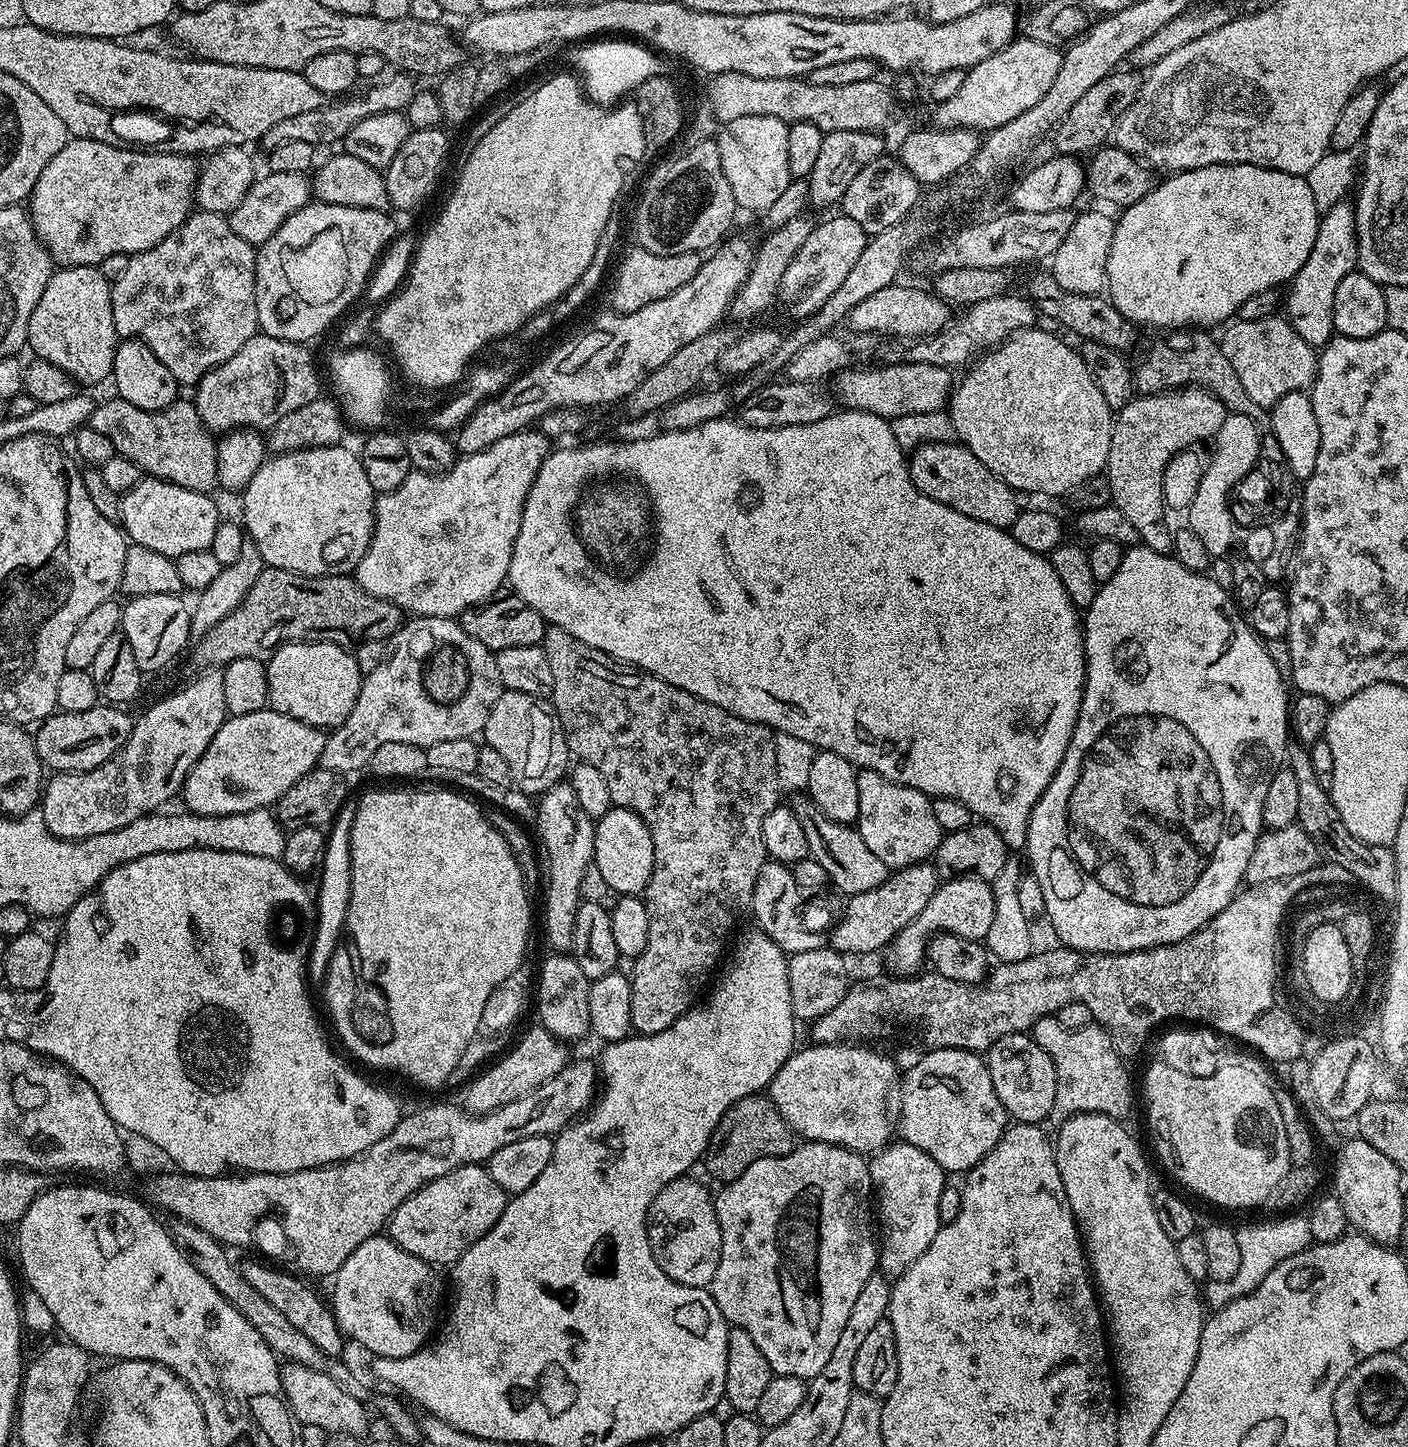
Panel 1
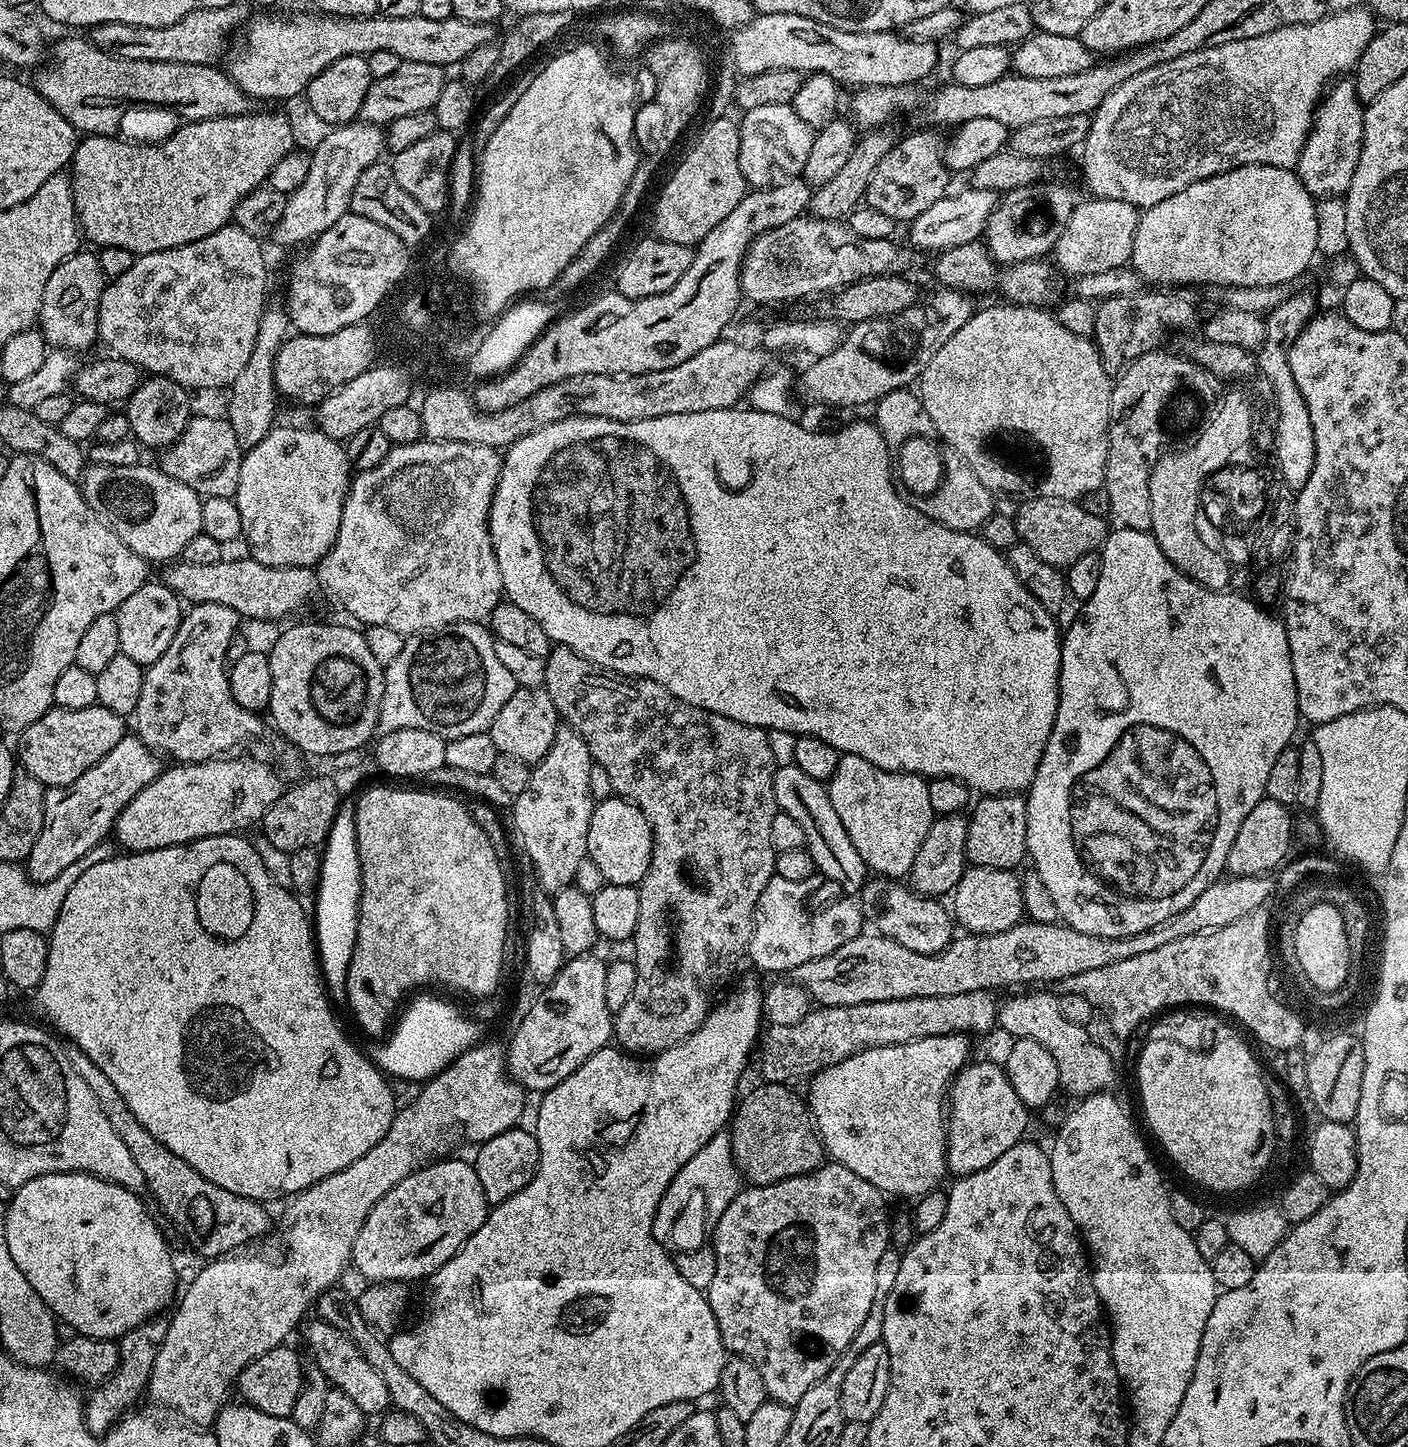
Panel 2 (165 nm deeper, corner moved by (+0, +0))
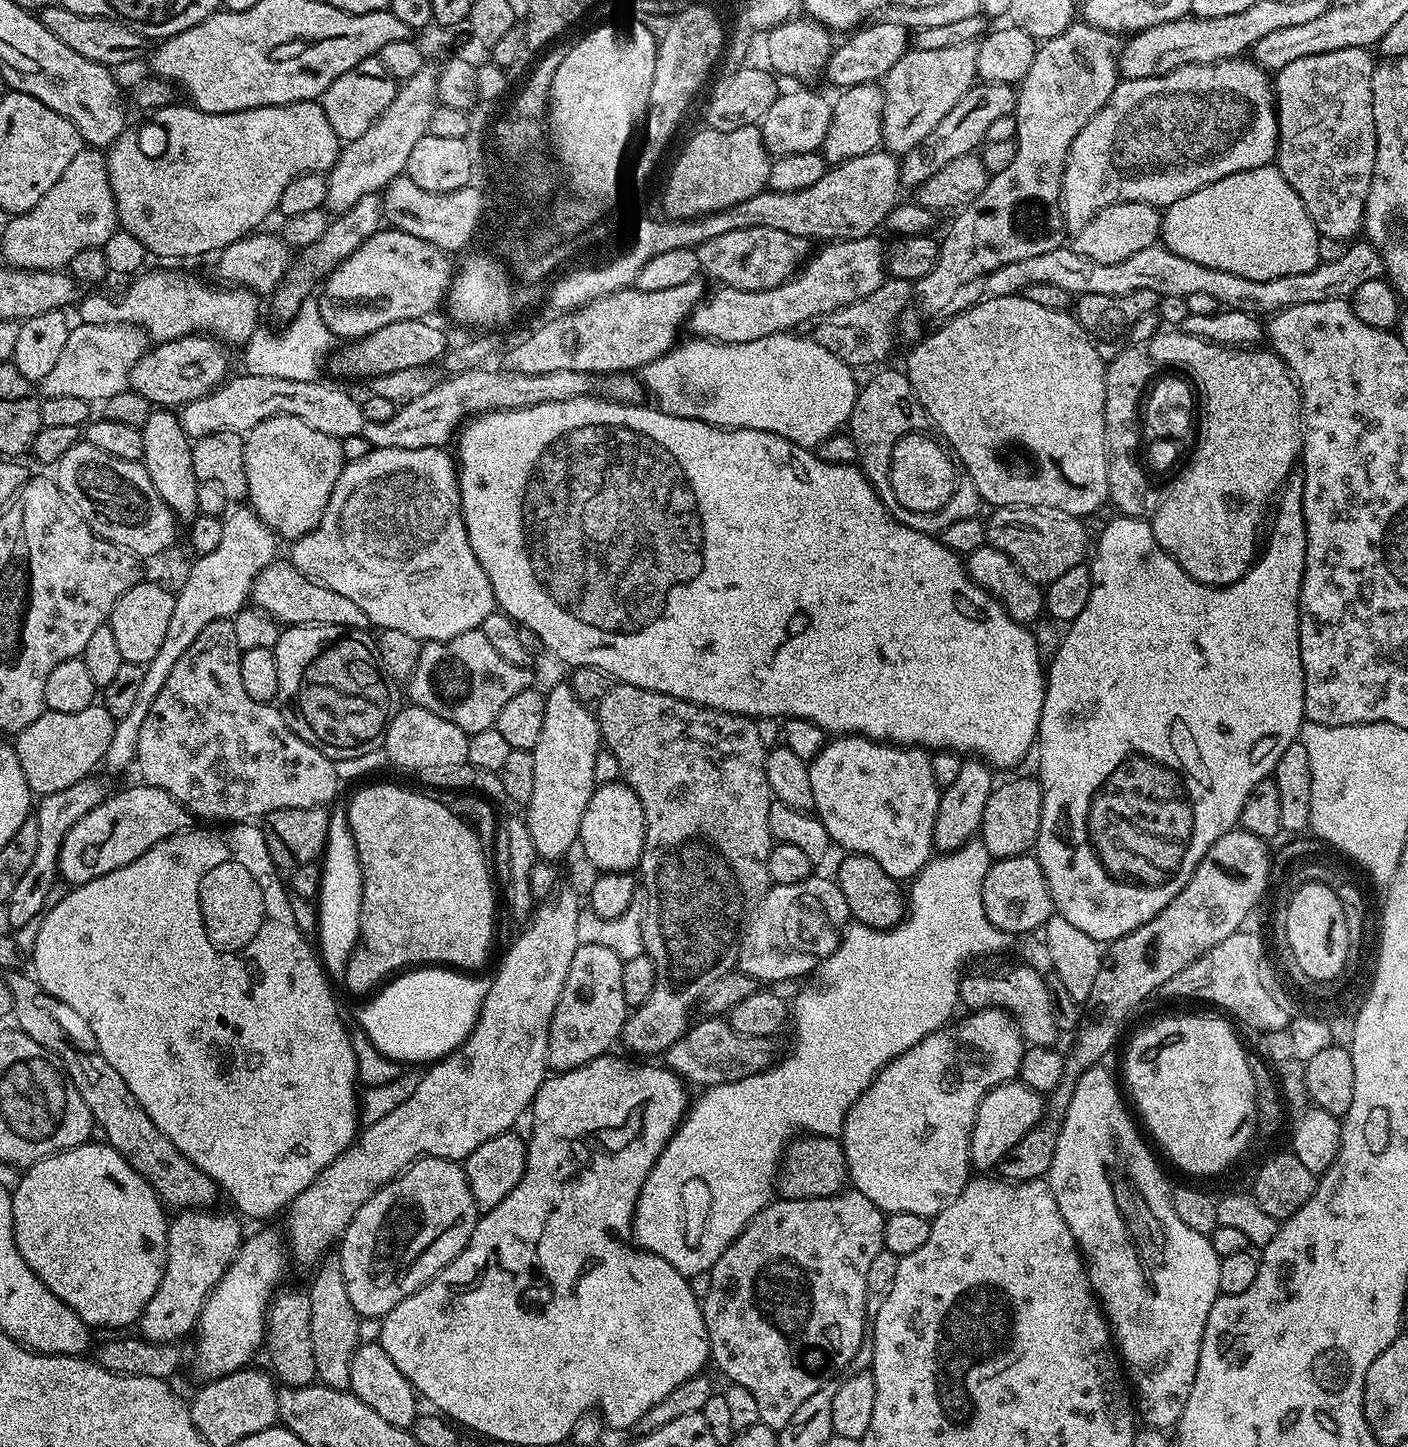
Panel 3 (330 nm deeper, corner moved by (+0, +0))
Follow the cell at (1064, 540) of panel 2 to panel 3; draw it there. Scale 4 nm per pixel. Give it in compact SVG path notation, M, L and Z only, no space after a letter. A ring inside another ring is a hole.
M997 507L992 517L986 520L986 540L989 545L1005 552L1034 583L1046 586L1054 582L1054 578L1062 578L1066 570L1074 570L1074 566L1085 563L1090 552L1088 532L1084 529L1085 521L1075 516L1065 516L1055 510L1041 510L1038 508L1001 508Z

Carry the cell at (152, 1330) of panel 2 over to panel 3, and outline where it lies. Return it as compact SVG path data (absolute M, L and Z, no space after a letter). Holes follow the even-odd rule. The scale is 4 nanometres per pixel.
M184 1210L171 1217L168 1225L168 1261L162 1282L158 1282L154 1298L146 1302L146 1310L138 1321L139 1335L151 1344L183 1341L183 1336L195 1329L208 1295L240 1250L241 1221L231 1211L208 1211L212 1210Z

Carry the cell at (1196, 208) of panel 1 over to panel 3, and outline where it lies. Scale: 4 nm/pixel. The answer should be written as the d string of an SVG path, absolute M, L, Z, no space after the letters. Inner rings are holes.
M1267 164L1254 170L1230 174L1162 212L1162 243L1190 262L1242 274L1242 278L1269 280L1286 274L1306 274L1319 258L1320 231L1314 226L1302 198L1286 182L1279 167Z

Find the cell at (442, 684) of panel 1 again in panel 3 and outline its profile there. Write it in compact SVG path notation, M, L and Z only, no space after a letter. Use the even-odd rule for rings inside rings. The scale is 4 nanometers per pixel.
M477 630L458 634L449 640L430 640L421 643L420 657L406 681L406 687L408 696L412 699L409 701L415 707L430 710L446 718L446 722L454 722L454 726L471 734L493 727L498 718L498 710L502 710L502 706L506 706L506 702L510 702L510 698L514 698L514 694L518 694L523 688L533 687L532 671L531 667L519 668L506 662L506 658L502 658L502 654L498 654L498 650L490 646L486 634Z

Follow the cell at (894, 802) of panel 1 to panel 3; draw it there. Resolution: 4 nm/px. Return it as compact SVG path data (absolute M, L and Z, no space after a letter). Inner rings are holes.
M855 734L829 739L808 764L814 812L826 826L829 841L845 853L874 858L891 880L915 878L934 856L932 835L942 789L934 782L931 761L919 746L897 746Z

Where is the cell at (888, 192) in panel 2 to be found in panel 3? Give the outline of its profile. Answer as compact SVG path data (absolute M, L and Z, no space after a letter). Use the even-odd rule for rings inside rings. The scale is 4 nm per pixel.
M973 84L972 89L954 106L954 110L950 110L950 114L946 114L946 118L942 118L934 130L930 130L918 147L903 153L900 163L901 185L909 190L921 188L926 181L934 178L934 174L938 174L938 170L942 170L942 166L954 162L954 158L973 155L987 141L990 126L998 118L1015 113L1017 95L1017 89L1011 84Z

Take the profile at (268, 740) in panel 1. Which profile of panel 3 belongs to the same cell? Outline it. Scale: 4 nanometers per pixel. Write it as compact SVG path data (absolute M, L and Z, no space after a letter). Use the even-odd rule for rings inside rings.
M143 782L137 785L137 788L124 788L113 796L111 793L97 808L90 810L90 814L70 826L62 842L58 873L65 885L85 884L102 874L110 874L142 858L150 846L158 846L158 842L189 827L188 809L173 800L169 792Z

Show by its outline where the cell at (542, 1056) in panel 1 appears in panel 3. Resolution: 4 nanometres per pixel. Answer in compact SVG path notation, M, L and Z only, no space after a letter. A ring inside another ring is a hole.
M581 944L570 962L570 974L564 983L562 998L554 1010L554 1018L548 1031L548 1067L553 1073L568 1072L594 1058L605 1055L612 1043L620 1040L620 1032L630 1015L626 994L622 990L624 961L606 946Z

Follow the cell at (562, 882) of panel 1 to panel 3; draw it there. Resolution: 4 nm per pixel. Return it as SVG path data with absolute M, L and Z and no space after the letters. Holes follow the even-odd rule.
M567 683L547 689L546 718L542 718L542 735L532 748L534 758L534 791L526 806L530 838L537 857L544 862L557 862L580 838L580 823L598 785L594 778L594 758L602 751L600 723L596 714L574 694Z

